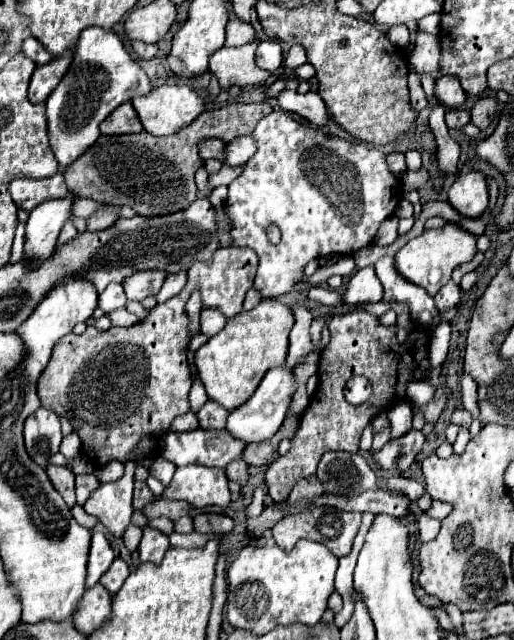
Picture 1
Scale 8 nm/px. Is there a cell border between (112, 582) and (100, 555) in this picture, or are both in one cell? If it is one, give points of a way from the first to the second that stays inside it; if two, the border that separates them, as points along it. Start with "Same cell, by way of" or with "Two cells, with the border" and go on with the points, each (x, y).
Two cells, with the border (99, 582), (101, 580), (101, 577), (107, 572), (107, 569), (109, 569), (111, 563), (113, 563), (113, 561), (116, 558)

